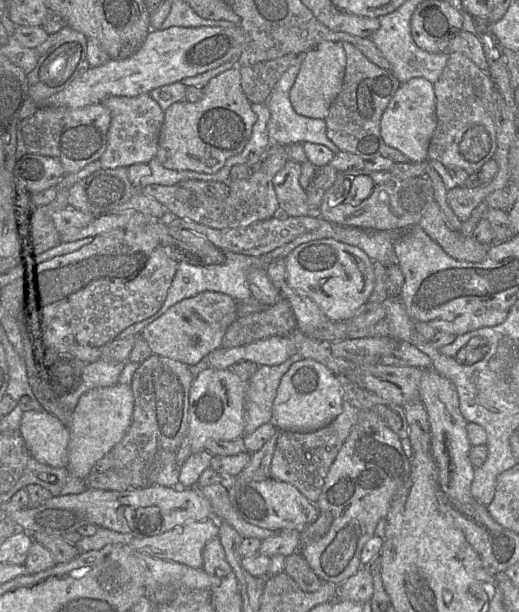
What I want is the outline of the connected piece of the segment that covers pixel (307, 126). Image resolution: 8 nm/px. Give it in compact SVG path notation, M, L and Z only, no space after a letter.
M298 54L296 56L295 61L274 86L272 93L266 103L270 110L270 119L267 124L268 136L273 144L289 145L304 144L306 142L321 144L329 148L335 155L340 151L340 149L327 137L325 120L308 118L297 114L290 102L289 92L298 75L302 59L303 54Z

